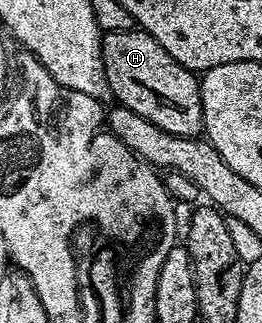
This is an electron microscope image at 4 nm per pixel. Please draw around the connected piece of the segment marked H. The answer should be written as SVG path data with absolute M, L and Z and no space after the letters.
M139 29L103 32L101 55L112 99L119 106L138 113L138 117L171 135L191 139L203 132L202 93L197 72L178 65L150 33Z

